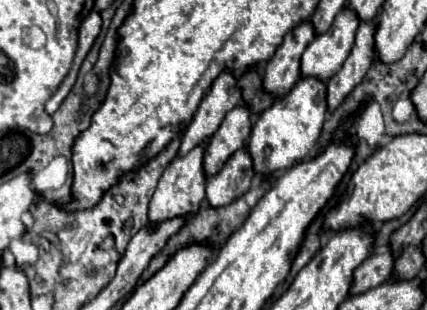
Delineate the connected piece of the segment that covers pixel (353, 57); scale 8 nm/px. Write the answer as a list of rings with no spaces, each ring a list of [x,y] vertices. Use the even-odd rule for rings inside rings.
[[[362,21],[358,31],[356,31],[356,43],[344,61],[342,69],[328,81],[328,109],[334,111],[344,97],[360,83],[364,73],[368,71],[370,63],[376,57],[374,49],[374,33],[376,33],[376,21]]]

